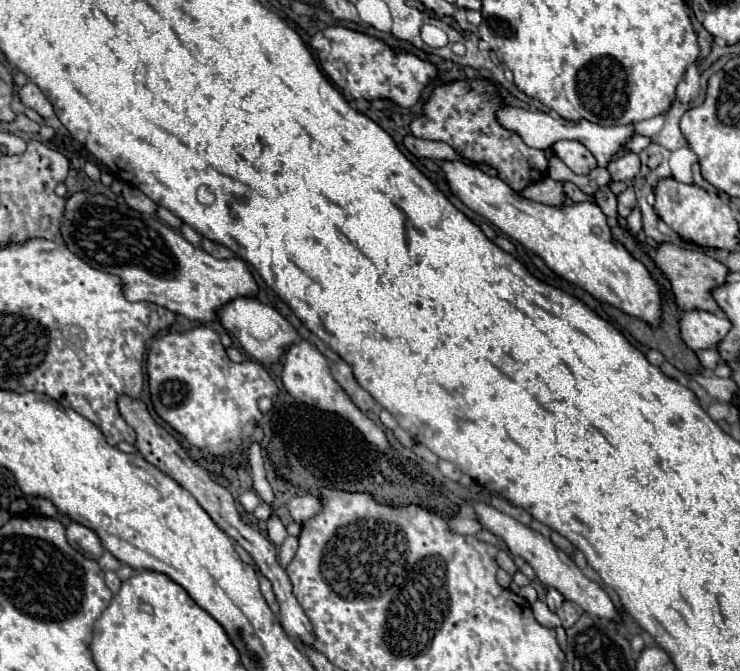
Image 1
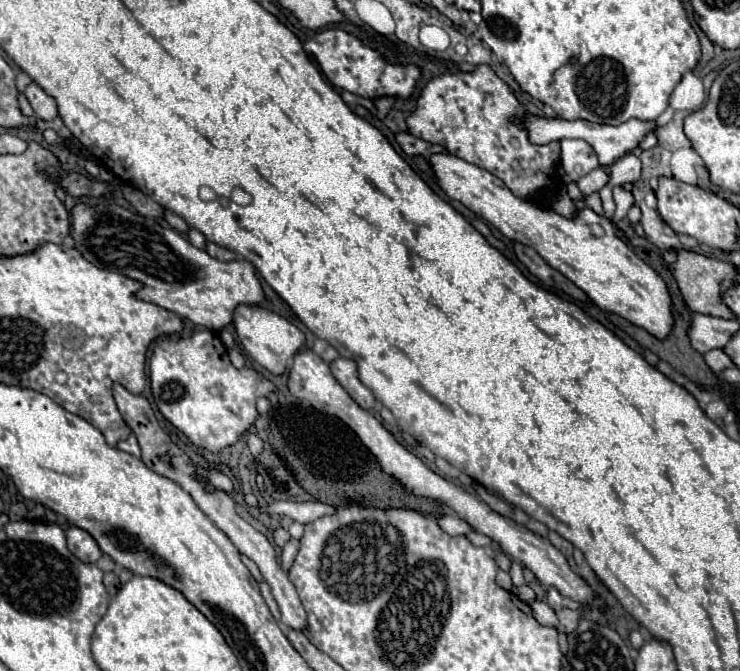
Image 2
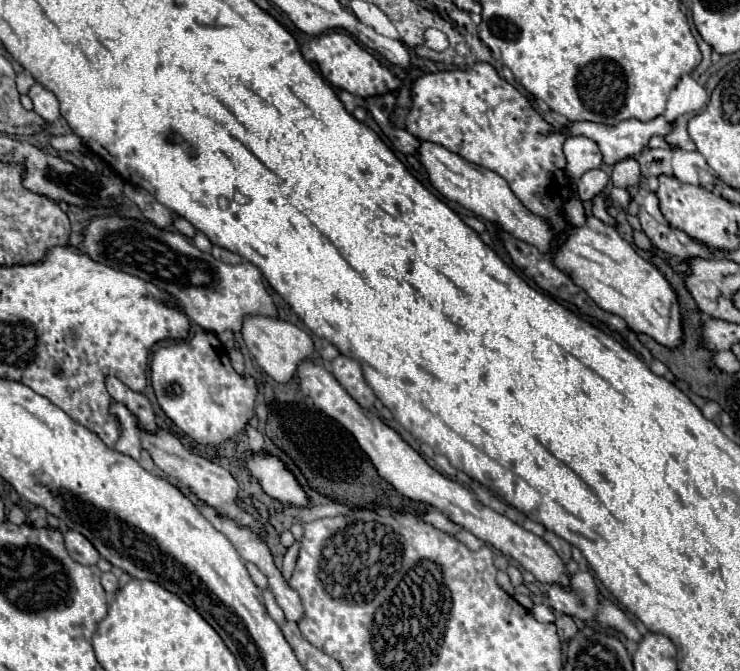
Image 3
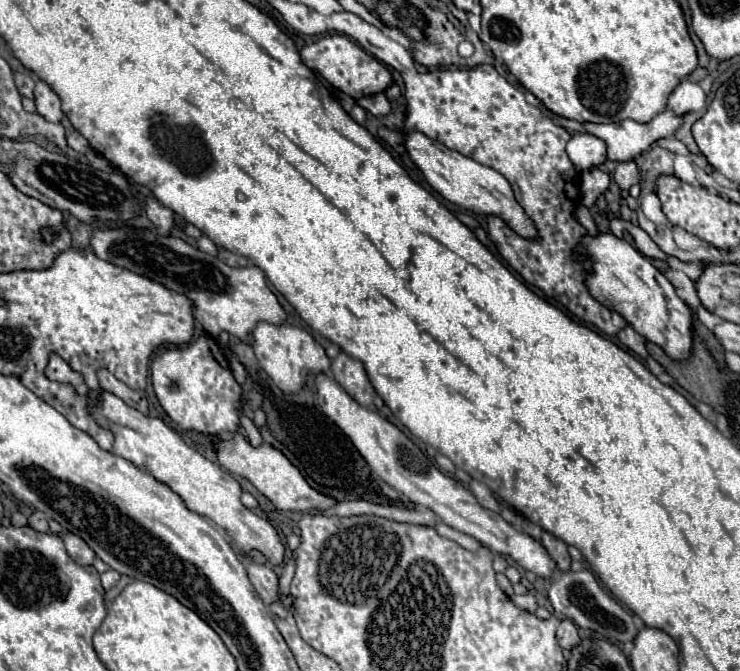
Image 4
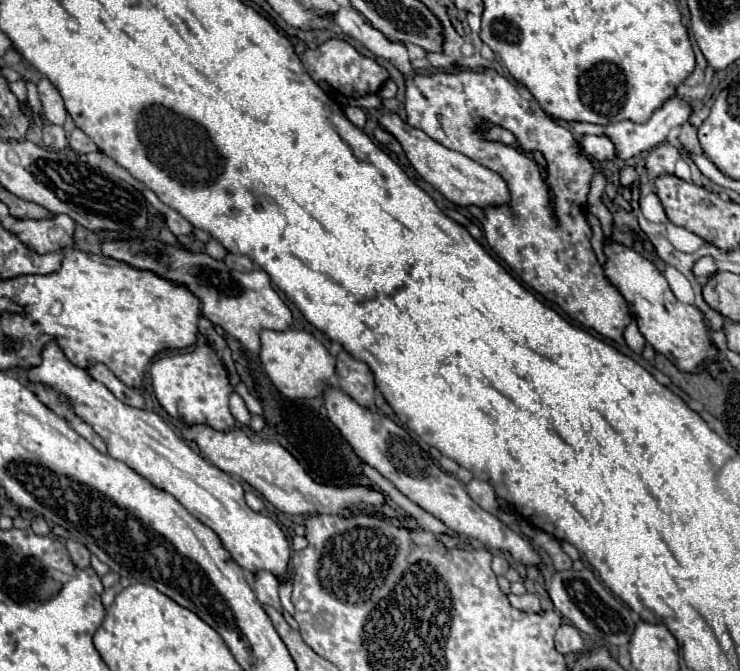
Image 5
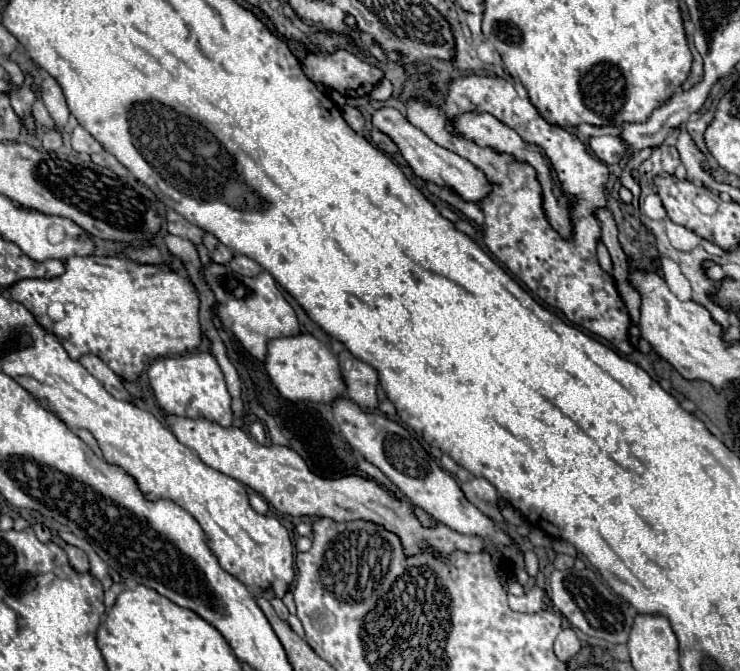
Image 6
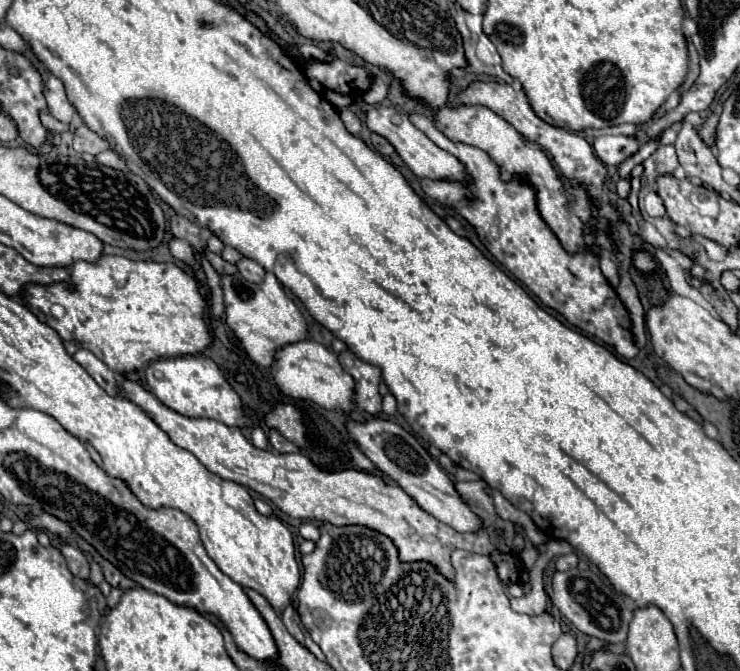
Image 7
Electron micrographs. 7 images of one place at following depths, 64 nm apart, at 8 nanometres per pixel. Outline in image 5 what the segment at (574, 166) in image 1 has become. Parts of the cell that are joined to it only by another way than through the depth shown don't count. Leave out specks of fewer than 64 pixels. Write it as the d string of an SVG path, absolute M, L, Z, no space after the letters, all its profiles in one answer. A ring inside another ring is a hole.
M584 136L578 146L582 148L582 152L586 152L586 156L592 156L598 162L616 158L616 146L608 136Z

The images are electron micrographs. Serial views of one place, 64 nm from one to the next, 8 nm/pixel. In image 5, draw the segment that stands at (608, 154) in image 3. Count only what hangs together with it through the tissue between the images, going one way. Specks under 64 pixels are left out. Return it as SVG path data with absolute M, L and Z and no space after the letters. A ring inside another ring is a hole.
M672 96L652 114L652 118L646 124L636 124L630 120L608 124L606 136L614 140L614 146L618 148L618 158L628 160L662 144L670 128L682 126L690 118L690 114L692 114L692 104L678 96Z

